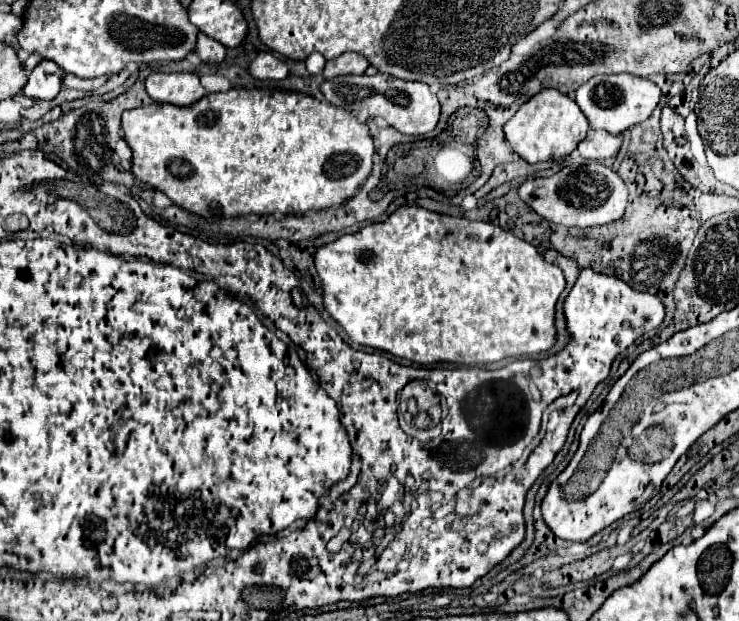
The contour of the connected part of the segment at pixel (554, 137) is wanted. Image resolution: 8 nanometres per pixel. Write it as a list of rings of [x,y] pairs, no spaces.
[[[542,90],[540,94],[532,96],[504,126],[504,134],[512,150],[530,164],[566,158],[576,150],[578,142],[586,138],[586,132],[588,120],[582,110],[572,98],[560,94],[558,90]]]

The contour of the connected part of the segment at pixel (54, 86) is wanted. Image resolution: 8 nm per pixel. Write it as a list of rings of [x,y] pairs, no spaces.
[[[42,60],[30,72],[28,82],[22,88],[22,94],[32,100],[52,100],[60,92],[62,78],[64,78],[64,72],[60,70],[60,66],[56,66],[54,62]]]

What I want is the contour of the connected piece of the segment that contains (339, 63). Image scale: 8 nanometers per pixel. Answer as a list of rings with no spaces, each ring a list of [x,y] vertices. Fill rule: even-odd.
[[[344,52],[334,60],[328,60],[324,66],[324,78],[330,80],[334,76],[342,76],[342,74],[364,74],[368,68],[366,58],[360,58],[358,54],[352,52]]]

